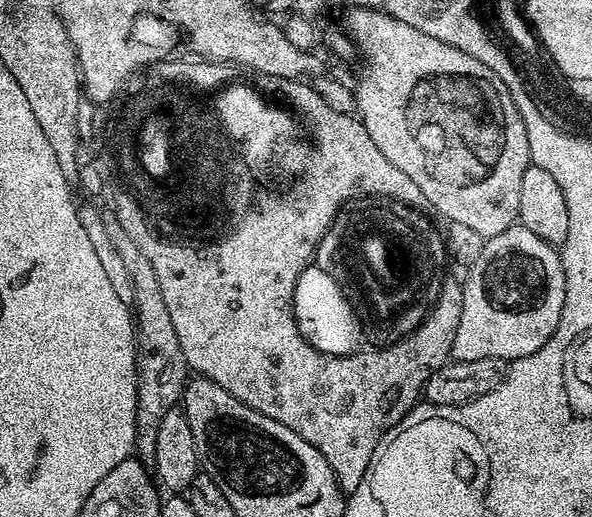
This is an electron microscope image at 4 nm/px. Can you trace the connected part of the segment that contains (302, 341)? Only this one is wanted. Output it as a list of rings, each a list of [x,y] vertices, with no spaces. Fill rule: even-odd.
[[[228,86],[218,90],[222,96],[222,118],[225,118],[227,126],[230,127],[233,135],[240,140],[242,145],[242,170],[245,178],[245,180],[238,181],[236,188],[232,191],[232,197],[230,197],[234,230],[231,238],[221,242],[220,246],[206,247],[206,250],[202,251],[187,251],[183,247],[167,246],[166,243],[148,240],[147,228],[142,225],[142,216],[138,209],[135,209],[134,202],[130,199],[121,197],[118,205],[112,208],[112,213],[120,220],[120,228],[124,228],[124,232],[128,232],[128,236],[133,242],[140,244],[140,252],[144,252],[144,256],[148,256],[148,260],[156,272],[160,292],[164,295],[164,308],[168,308],[168,316],[172,316],[172,328],[176,328],[176,340],[180,340],[180,352],[184,352],[187,367],[197,377],[212,380],[216,384],[220,384],[220,388],[224,388],[224,392],[232,392],[232,396],[236,396],[236,400],[240,400],[248,408],[252,408],[264,416],[272,416],[272,420],[284,424],[284,428],[292,428],[292,432],[296,432],[296,436],[308,440],[308,444],[312,444],[312,448],[316,448],[322,453],[324,460],[328,460],[328,464],[338,481],[338,487],[347,495],[351,495],[356,492],[356,488],[360,488],[360,480],[364,480],[364,472],[368,472],[368,464],[372,460],[372,452],[376,448],[376,444],[413,406],[419,405],[420,399],[423,397],[423,386],[429,377],[441,366],[451,361],[452,344],[456,340],[456,331],[460,324],[460,311],[464,308],[462,283],[457,282],[454,278],[447,277],[439,290],[438,298],[430,307],[430,310],[427,311],[422,322],[409,335],[396,342],[391,342],[389,346],[367,348],[368,350],[362,348],[357,352],[344,355],[325,354],[313,347],[301,334],[294,317],[294,289],[297,286],[297,278],[307,266],[315,261],[315,254],[322,238],[331,233],[331,227],[336,222],[334,217],[337,216],[338,209],[345,202],[352,201],[353,198],[390,199],[402,202],[421,212],[427,209],[428,203],[424,192],[420,192],[420,187],[400,168],[396,168],[396,164],[392,164],[392,160],[388,160],[388,156],[384,156],[384,152],[380,152],[380,148],[376,148],[376,143],[372,141],[372,136],[368,136],[368,128],[364,128],[361,118],[354,114],[336,112],[336,108],[328,108],[328,104],[313,88],[306,88],[298,94],[298,114],[302,117],[301,122],[300,119],[293,118],[288,111],[281,110],[280,107],[273,106],[270,102],[265,102],[250,86]],[[302,126],[310,133],[310,142],[302,135]]]

